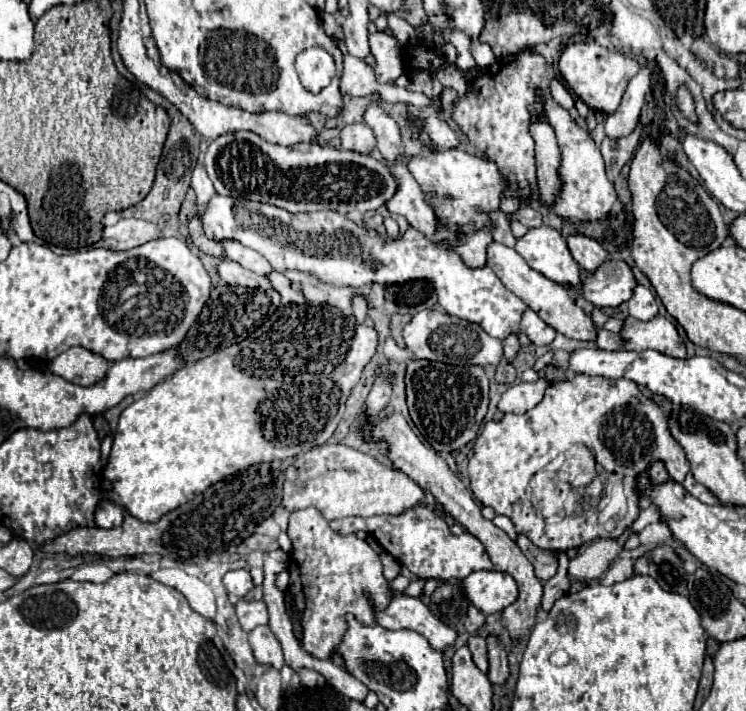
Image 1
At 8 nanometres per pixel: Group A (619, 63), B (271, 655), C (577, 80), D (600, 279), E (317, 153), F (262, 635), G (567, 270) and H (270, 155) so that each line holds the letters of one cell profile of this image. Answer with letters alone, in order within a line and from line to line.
A C
B F
D
E H
G

